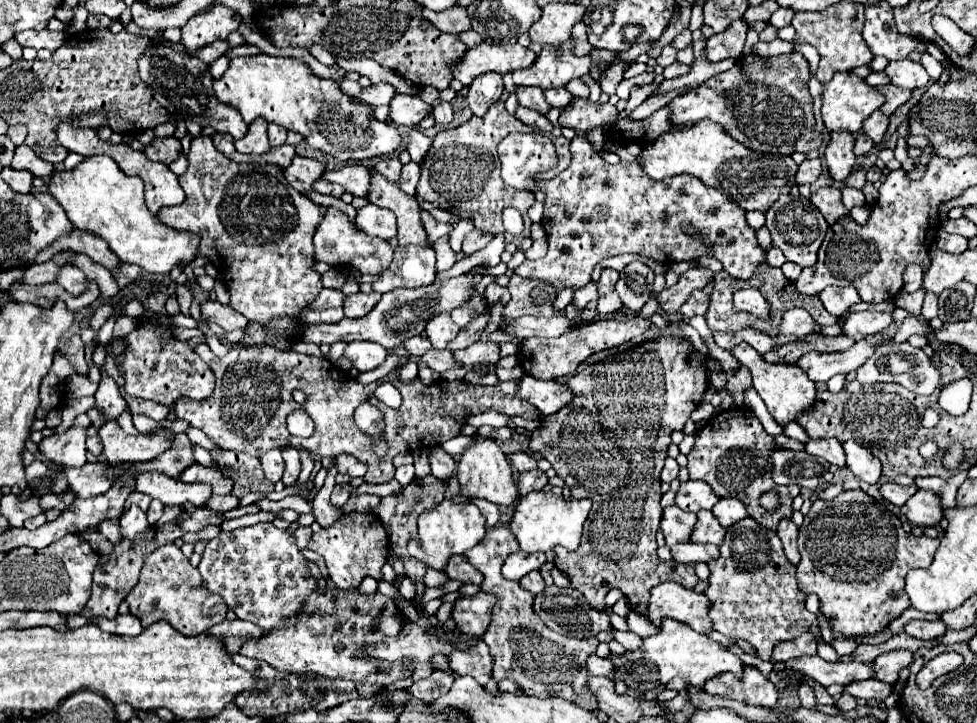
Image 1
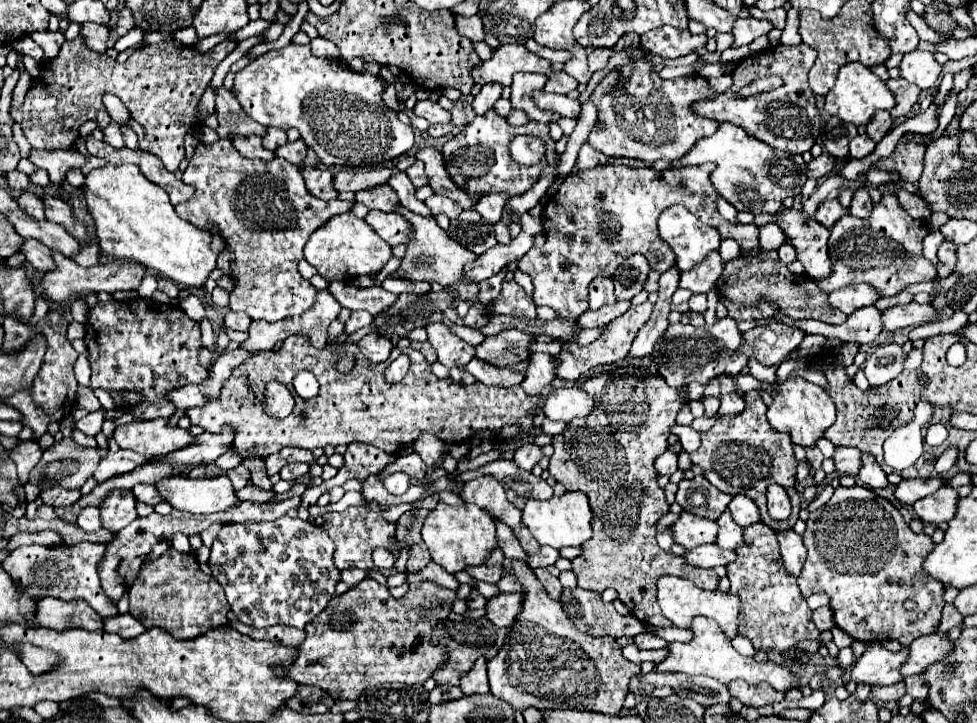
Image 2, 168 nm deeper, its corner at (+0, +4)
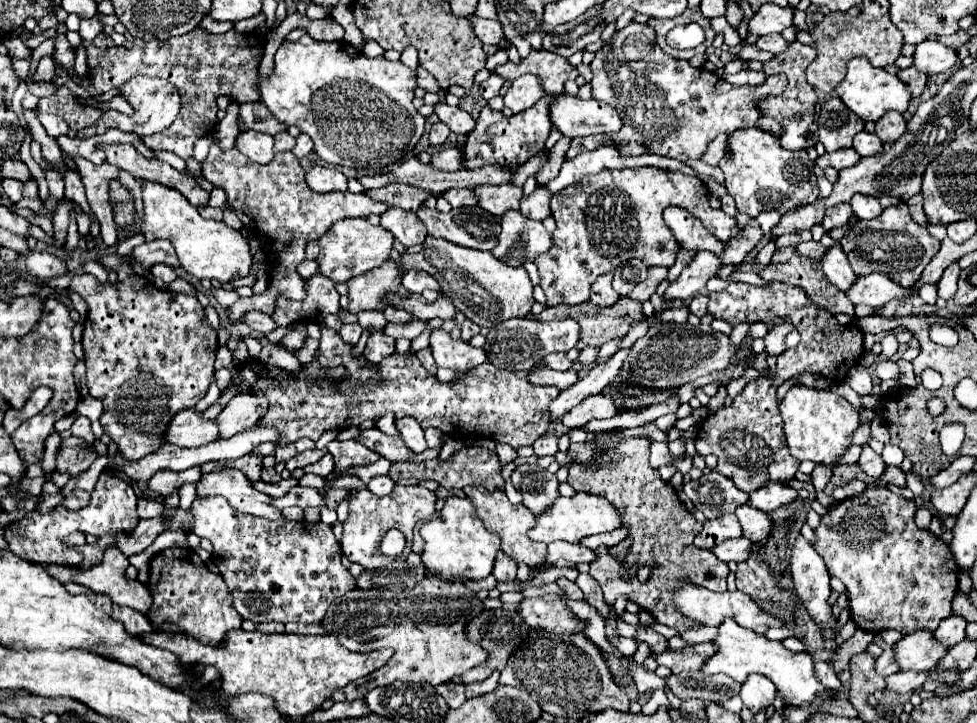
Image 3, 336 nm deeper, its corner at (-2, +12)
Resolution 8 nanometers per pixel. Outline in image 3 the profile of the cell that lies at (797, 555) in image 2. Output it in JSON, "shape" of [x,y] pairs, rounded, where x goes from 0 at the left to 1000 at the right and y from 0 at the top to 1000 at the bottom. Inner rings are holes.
{"shape":[[[820,739],[812,747],[808,783],[814,819],[822,830],[828,852],[840,863],[842,871],[855,869],[855,855],[846,835],[846,824],[851,822],[846,783]]]}

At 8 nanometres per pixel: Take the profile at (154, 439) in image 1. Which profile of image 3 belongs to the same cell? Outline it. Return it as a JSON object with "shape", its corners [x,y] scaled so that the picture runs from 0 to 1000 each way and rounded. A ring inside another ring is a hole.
{"shape":[[[193,564],[193,567],[181,570],[175,578],[173,592],[167,600],[167,606],[169,606],[167,614],[202,620],[202,617],[218,611],[222,606],[222,600],[224,600],[224,595],[222,595],[220,581],[210,581],[204,570]]]}

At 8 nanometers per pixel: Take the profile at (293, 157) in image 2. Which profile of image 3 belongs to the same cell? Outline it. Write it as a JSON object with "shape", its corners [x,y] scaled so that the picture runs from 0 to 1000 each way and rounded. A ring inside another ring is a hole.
{"shape":[[[306,185],[306,188],[304,188],[304,199],[302,199],[302,205],[300,205],[300,213],[302,213],[304,219],[310,219],[310,216],[314,216],[318,207],[320,207],[320,194],[318,194],[314,185]]]}

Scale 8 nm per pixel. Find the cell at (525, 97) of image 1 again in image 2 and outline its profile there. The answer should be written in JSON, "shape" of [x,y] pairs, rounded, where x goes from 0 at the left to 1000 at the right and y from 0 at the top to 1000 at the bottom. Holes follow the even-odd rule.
{"shape":[[[550,124],[546,130],[548,136],[548,144],[558,152],[558,155],[568,155],[572,160],[578,160],[578,163],[593,163],[595,158],[595,149],[593,149],[593,141],[591,138],[584,138],[576,130],[562,130],[558,124]]]}

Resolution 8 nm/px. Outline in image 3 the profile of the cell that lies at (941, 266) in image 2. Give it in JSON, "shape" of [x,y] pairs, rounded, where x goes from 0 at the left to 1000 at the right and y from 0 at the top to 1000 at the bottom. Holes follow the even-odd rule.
{"shape":[[[975,362],[975,365],[971,365],[971,368],[967,371],[967,376],[965,376],[965,382],[963,382],[961,393],[959,393],[963,412],[967,412],[967,415],[975,412],[975,407],[977,407],[977,401],[980,401],[982,376],[984,376],[984,371],[982,371],[980,362]]]}

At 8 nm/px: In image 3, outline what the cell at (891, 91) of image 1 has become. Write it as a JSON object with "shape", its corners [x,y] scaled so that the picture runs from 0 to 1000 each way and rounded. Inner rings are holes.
{"shape":[[[934,91],[932,94],[926,94],[926,97],[920,97],[918,100],[918,108],[922,108],[922,113],[926,113],[930,119],[934,136],[943,133],[945,124],[947,124],[947,116],[949,116],[949,105],[943,102],[943,100],[939,100]]]}

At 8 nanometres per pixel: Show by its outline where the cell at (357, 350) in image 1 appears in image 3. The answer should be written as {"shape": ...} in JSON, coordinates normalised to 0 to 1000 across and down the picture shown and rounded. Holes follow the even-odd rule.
{"shape":[[[380,462],[378,470],[376,470],[376,479],[374,479],[374,487],[372,492],[378,498],[378,501],[390,501],[392,495],[396,495],[398,490],[404,487],[404,467],[396,465],[396,462]]]}

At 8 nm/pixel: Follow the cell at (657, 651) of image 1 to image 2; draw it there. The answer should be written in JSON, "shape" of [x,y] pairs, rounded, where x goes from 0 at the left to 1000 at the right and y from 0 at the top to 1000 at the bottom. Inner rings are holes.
{"shape":[[[711,855],[709,860],[709,877],[711,882],[703,891],[697,888],[689,888],[685,891],[685,907],[683,913],[679,913],[677,918],[670,921],[670,929],[699,929],[699,932],[720,932],[720,935],[728,935],[740,946],[746,946],[750,941],[763,941],[765,946],[777,946],[777,943],[785,943],[789,946],[793,954],[797,957],[806,957],[812,952],[820,952],[820,941],[818,935],[814,935],[810,927],[801,924],[799,918],[793,916],[773,916],[771,910],[758,907],[748,885],[742,880],[742,874],[736,869],[736,863],[728,855]]]}

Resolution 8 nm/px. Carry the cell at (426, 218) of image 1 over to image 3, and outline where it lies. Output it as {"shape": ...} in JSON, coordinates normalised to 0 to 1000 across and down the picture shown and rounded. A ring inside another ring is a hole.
{"shape":[[[455,263],[453,274],[464,285],[464,288],[472,288],[472,285],[488,285],[488,274],[480,266],[480,263]]]}

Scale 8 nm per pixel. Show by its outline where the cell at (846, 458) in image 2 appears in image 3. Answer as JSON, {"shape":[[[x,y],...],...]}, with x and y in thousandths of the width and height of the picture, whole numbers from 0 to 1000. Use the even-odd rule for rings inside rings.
{"shape":[[[883,614],[883,625],[881,625],[877,642],[879,642],[879,647],[881,647],[887,658],[894,658],[894,661],[900,661],[902,653],[904,653],[904,647],[906,647],[902,631],[896,628],[887,614]]]}

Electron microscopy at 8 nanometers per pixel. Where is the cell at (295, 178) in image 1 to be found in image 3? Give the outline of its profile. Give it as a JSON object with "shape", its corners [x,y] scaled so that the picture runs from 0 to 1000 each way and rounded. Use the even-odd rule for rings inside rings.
{"shape":[[[320,230],[314,238],[314,254],[322,266],[341,266],[341,263],[355,263],[355,246],[345,232],[337,230]]]}

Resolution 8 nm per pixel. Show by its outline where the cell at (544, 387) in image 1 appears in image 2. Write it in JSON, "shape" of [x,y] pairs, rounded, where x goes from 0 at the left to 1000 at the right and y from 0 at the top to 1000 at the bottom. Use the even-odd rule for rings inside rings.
{"shape":[[[572,537],[568,539],[556,562],[556,570],[562,581],[584,584],[586,578],[603,575],[609,564],[607,550],[595,537]]]}

